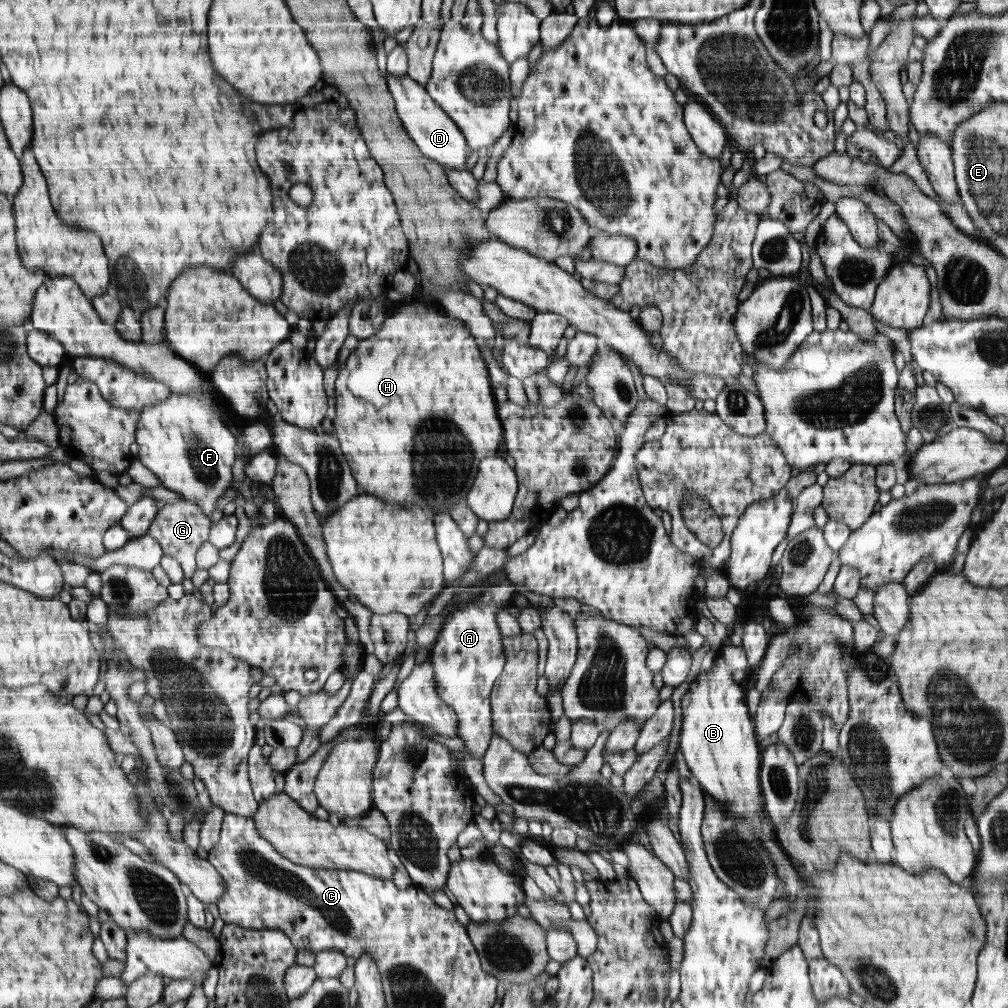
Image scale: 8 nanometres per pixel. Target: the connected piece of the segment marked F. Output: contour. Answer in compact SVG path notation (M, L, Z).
M171 392L160 404L140 410L135 437L139 444L137 459L156 474L160 484L199 506L209 517L232 484L232 464L236 460L234 434L220 413L210 392Z

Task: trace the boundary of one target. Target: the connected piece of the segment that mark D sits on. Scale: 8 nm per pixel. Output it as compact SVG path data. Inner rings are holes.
M389 73L387 85L393 98L395 98L397 111L402 119L403 126L423 154L433 162L445 167L446 171L468 171L465 163L471 152L468 149L467 138L460 131L459 126L447 116L446 112L438 107L435 99L428 95L426 88L408 75L396 78Z

